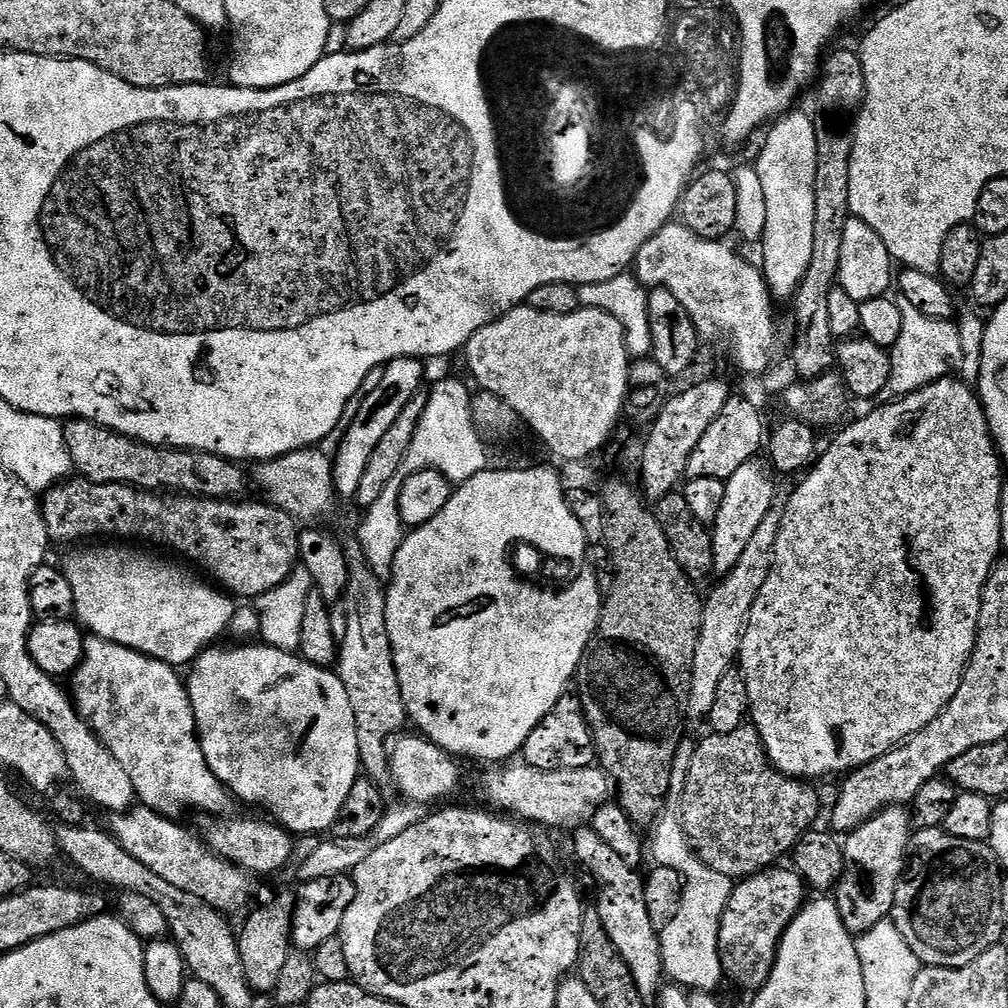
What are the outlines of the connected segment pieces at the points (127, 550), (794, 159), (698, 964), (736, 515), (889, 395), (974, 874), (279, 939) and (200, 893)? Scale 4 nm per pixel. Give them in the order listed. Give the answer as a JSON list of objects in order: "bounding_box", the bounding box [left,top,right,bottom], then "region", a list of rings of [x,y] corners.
[{"bounding_box":[62,546,238,666],"region":[[[80,546],[72,550],[77,552],[69,554],[68,561],[62,564],[62,571],[70,586],[74,586],[75,619],[91,635],[133,648],[173,666],[188,666],[201,652],[213,647],[223,632],[229,631],[238,604],[229,593],[219,587],[211,583],[203,584],[192,576],[184,576],[178,565],[171,564],[168,560],[159,560],[156,556],[147,556],[144,552],[136,553],[132,546],[88,547],[92,546]]]},{"bounding_box":[754,112,818,301],"region":[[[792,112],[767,129],[764,149],[754,167],[764,195],[766,218],[762,271],[777,301],[791,301],[814,255],[814,174],[818,174],[818,138],[813,117]]]},{"bounding_box":[650,742,734,992],"region":[[[682,742],[675,752],[674,766],[671,768],[670,790],[664,800],[664,809],[659,820],[653,827],[654,836],[650,838],[650,854],[654,856],[653,863],[657,867],[675,870],[684,879],[682,906],[679,908],[678,917],[670,922],[670,926],[661,929],[660,932],[660,953],[663,958],[665,975],[681,987],[704,992],[717,991],[717,986],[724,980],[722,962],[719,948],[719,930],[721,919],[731,897],[734,882],[728,876],[720,874],[716,870],[702,863],[697,858],[696,852],[689,846],[688,836],[685,834],[684,824],[681,822],[682,799],[685,798],[686,779],[689,774],[690,762],[696,753],[696,744]]]},{"bounding_box":[711,456,778,576],"region":[[[757,456],[746,462],[737,473],[725,481],[725,497],[722,498],[718,518],[711,529],[715,564],[713,571],[717,575],[725,576],[732,572],[766,514],[776,506],[776,479],[778,474],[771,461],[767,457]]]},{"bounding_box":[877,296,962,404],"region":[[[898,296],[895,301],[902,313],[902,331],[898,342],[889,351],[891,378],[886,389],[877,397],[880,404],[900,400],[902,396],[909,396],[918,389],[933,384],[934,381],[955,375],[962,362],[962,340],[955,321],[927,318],[906,298]]]},{"bounding_box":[890,828,1006,968],"region":[[[922,828],[913,835],[910,845],[910,863],[896,887],[896,897],[890,917],[898,926],[902,938],[914,950],[921,965],[929,968],[961,968],[974,962],[986,950],[1001,943],[1006,921],[1002,918],[1002,869],[986,842],[966,842],[954,838],[939,828]]]},{"bounding_box":[238,892,297,993],"region":[[[284,892],[281,896],[274,897],[269,904],[262,905],[261,908],[253,907],[247,913],[249,916],[248,921],[244,924],[244,929],[238,932],[242,967],[245,971],[246,982],[253,993],[275,993],[278,977],[282,975],[282,969],[286,967],[286,958],[290,958],[290,954],[294,950],[292,914],[296,910],[296,901],[297,897],[293,893],[291,896],[290,893]]]},{"bounding_box":[110,806,253,914],"region":[[[134,806],[127,812],[115,813],[111,820],[110,832],[122,849],[154,874],[158,874],[163,881],[194,894],[223,914],[231,914],[230,912],[236,912],[239,908],[247,909],[253,903],[253,877],[238,865],[213,852],[199,835],[196,837],[175,819],[159,816],[154,810],[143,806]]]}]

